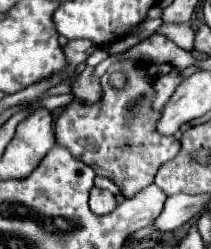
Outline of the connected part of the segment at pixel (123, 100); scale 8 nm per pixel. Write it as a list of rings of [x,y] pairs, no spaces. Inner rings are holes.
[[[133,61],[113,63],[101,77],[105,91],[103,99],[97,105],[83,105],[79,99],[75,99],[63,109],[55,123],[55,145],[69,149],[73,157],[93,167],[97,175],[111,179],[121,189],[123,197],[131,197],[143,187],[151,185],[161,163],[179,153],[179,141],[175,137],[155,133],[159,113],[151,109],[155,91],[151,89],[151,77],[145,69],[147,65]],[[113,73],[125,73],[125,87],[115,89],[109,83]]]

